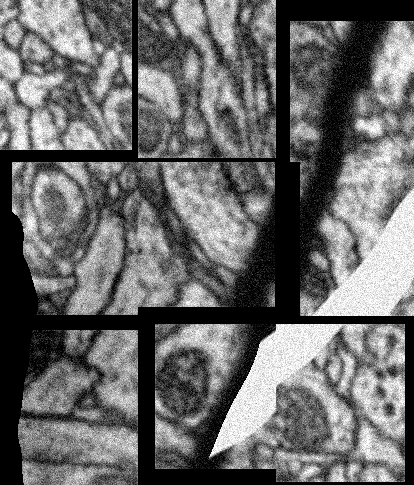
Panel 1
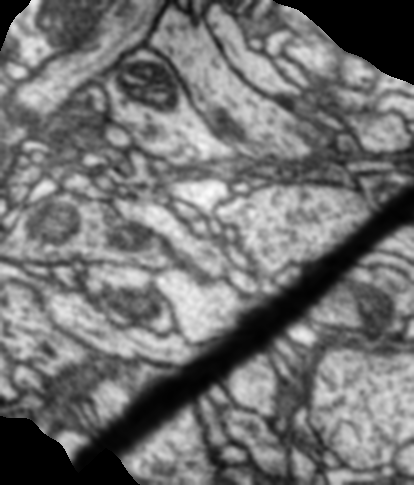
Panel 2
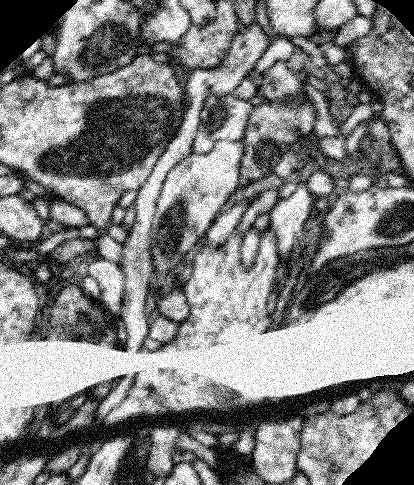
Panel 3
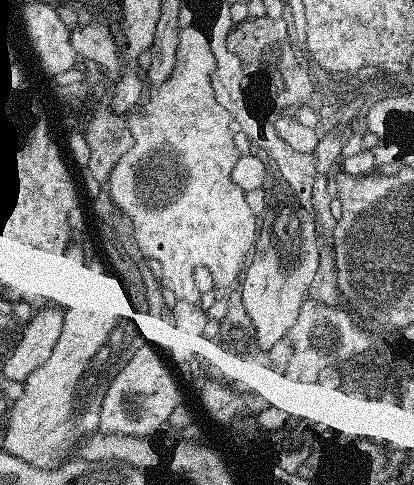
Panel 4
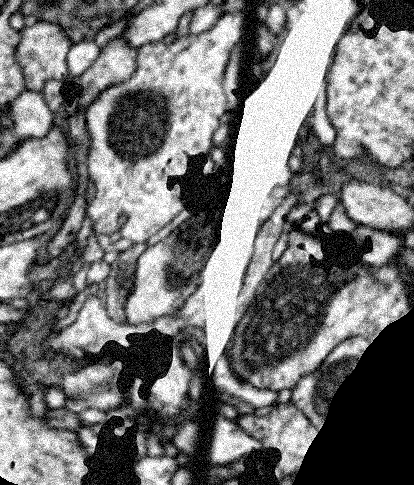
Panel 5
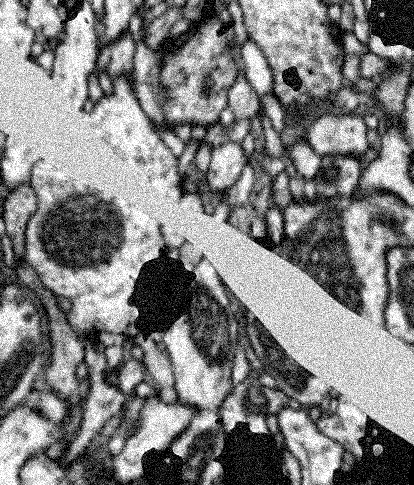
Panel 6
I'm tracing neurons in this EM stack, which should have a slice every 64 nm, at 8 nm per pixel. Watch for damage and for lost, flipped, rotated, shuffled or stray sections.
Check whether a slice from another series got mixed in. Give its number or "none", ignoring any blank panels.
none

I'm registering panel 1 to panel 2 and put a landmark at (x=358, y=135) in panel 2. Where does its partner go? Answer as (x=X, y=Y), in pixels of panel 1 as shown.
(x=113, y=176)

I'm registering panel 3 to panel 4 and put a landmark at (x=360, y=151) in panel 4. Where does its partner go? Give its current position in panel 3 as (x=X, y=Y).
(x=64, y=221)

